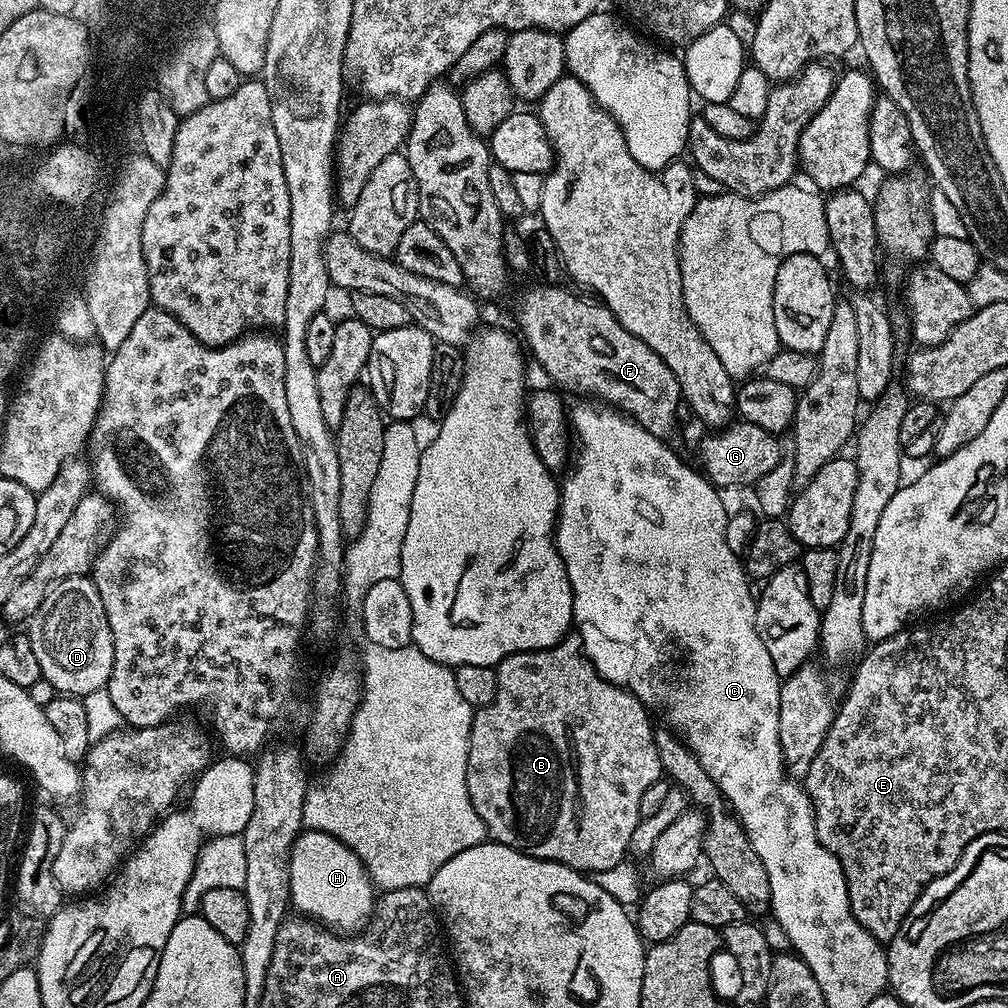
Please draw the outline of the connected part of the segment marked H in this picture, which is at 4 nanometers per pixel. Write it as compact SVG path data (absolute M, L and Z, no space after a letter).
M304 830L292 843L288 863L288 894L293 909L332 930L348 934L365 927L378 899L368 869L337 836L319 830Z

